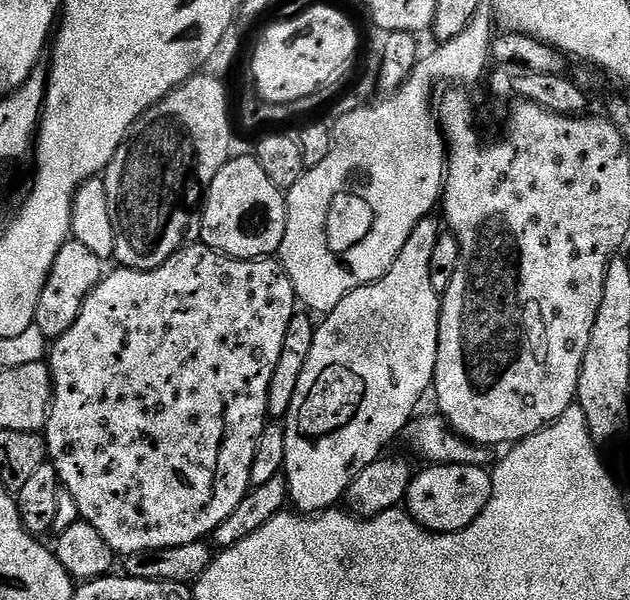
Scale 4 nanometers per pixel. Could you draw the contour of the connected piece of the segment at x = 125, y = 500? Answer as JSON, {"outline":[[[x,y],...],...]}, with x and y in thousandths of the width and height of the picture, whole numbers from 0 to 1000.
{"outline":[[[319,407],[302,408],[290,408],[289,415],[281,417],[265,437],[254,440],[254,447],[241,447],[240,450],[181,447],[176,457],[173,452],[173,455],[162,462],[159,473],[152,473],[152,480],[143,488],[140,500],[133,500],[133,510],[127,513],[127,523],[121,527],[121,537],[114,540],[114,547],[108,547],[108,553],[102,553],[102,560],[84,565],[81,577],[86,578],[79,583],[79,597],[76,595],[79,632],[86,637],[86,652],[79,662],[79,692],[73,695],[73,713],[70,718],[76,768],[84,773],[92,788],[97,815],[117,832],[125,865],[146,873],[146,880],[152,880],[152,887],[159,887],[159,893],[165,897],[181,917],[183,925],[187,927],[214,923],[216,920],[235,920],[237,917],[279,913],[281,910],[305,907],[306,903],[325,898],[329,893],[338,892],[343,878],[356,867],[362,867],[362,860],[368,860],[375,840],[381,840],[381,833],[387,833],[387,827],[398,815],[397,788],[400,787],[403,755],[410,745],[416,715],[425,708],[422,675],[425,673],[425,647],[432,640],[432,620],[438,620],[438,600],[444,600],[444,587],[451,573],[451,553],[457,553],[457,533],[463,533],[463,527],[470,522],[470,498],[467,482],[463,480],[463,467],[456,460],[446,435],[437,433],[433,428],[406,430],[402,433],[394,430],[365,430],[359,423],[346,422],[335,410],[322,410]]]}

